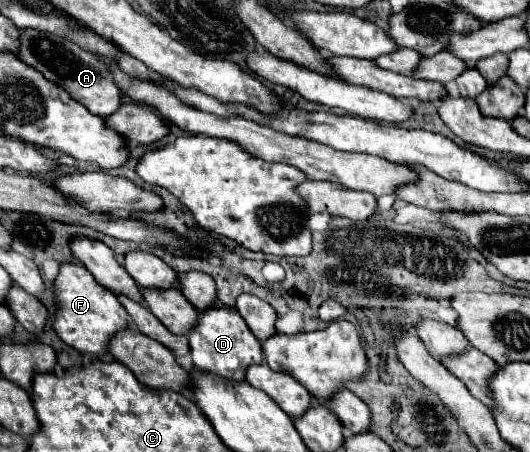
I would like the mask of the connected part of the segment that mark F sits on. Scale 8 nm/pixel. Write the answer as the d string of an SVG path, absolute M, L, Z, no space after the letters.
M65 263L59 269L59 275L55 279L57 287L57 319L53 323L57 335L89 359L103 359L109 353L109 339L115 337L121 329L129 329L129 315L125 307L119 303L117 295L105 289L95 281L95 277L77 263Z

